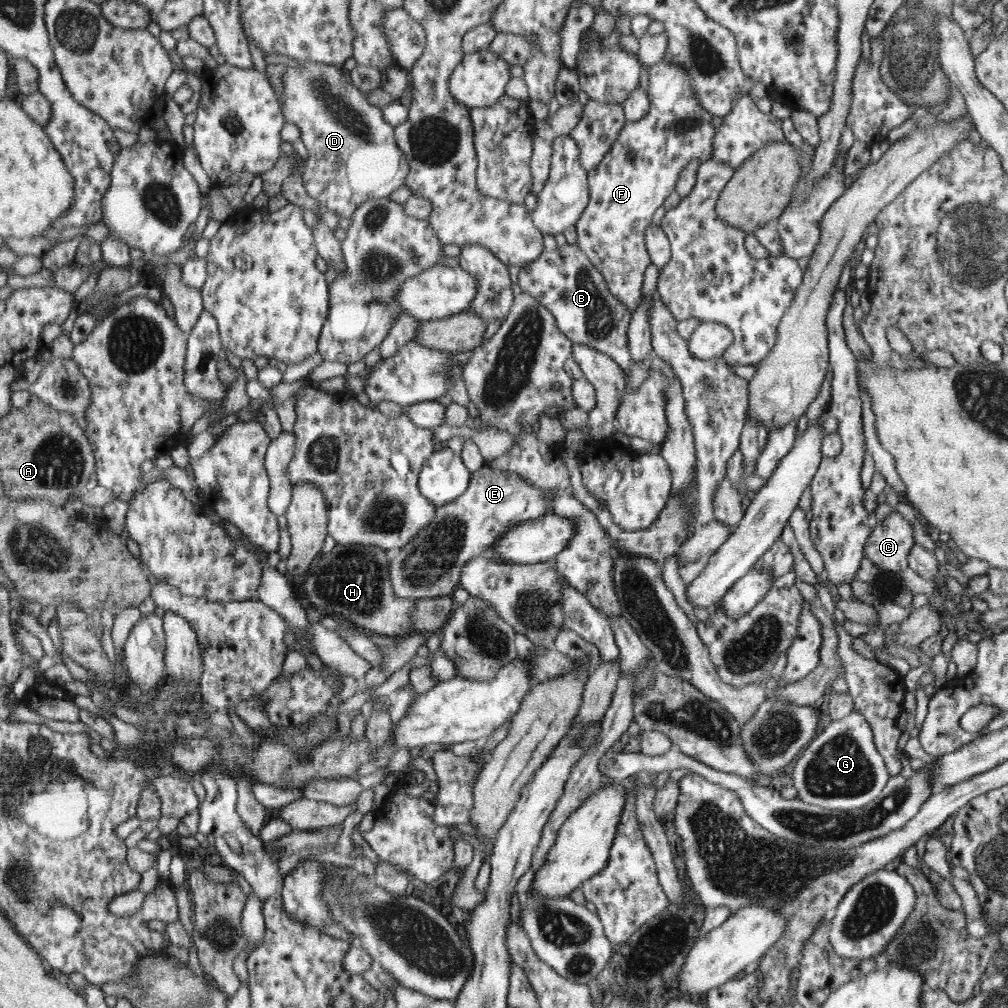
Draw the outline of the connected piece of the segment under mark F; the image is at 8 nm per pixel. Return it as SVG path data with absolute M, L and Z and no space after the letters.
M670 60L658 61L650 65L650 68L648 94L652 105L649 113L638 122L626 120L610 151L596 168L590 170L589 185L592 191L590 204L575 226L578 246L605 276L609 290L629 307L632 316L641 302L645 270L652 264L645 246L645 234L652 225L654 210L658 210L664 204L664 200L674 192L674 184L678 184L682 172L685 172L686 165L690 165L690 161L698 159L704 163L712 158L715 136L714 128L710 124L712 114L702 106L701 100L694 94L692 75Z

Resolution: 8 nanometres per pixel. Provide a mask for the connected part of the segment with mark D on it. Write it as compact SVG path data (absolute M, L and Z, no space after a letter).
M298 61L298 63L300 66L297 67L286 66L288 71L283 75L285 88L284 94L281 96L282 115L284 115L284 120L293 122L298 127L301 132L300 138L304 142L309 155L306 165L304 162L303 186L312 198L315 198L320 204L326 206L328 210L332 210L332 212L340 218L350 219L353 217L358 206L364 204L364 202L368 202L375 198L388 197L390 193L392 194L392 192L396 190L396 188L400 188L400 186L406 184L406 180L409 180L409 174L411 172L409 161L406 158L405 153L401 150L401 147L398 145L396 128L384 119L382 108L371 105L367 100L368 95L364 96L358 92L352 84L351 78L347 78L347 76L350 76L348 70L345 70L343 67L328 66L326 63L322 62Z

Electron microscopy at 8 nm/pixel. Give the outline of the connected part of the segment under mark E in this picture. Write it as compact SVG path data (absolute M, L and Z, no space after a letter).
M484 465L481 470L473 473L469 489L457 500L450 502L446 506L437 508L436 516L410 541L404 545L400 552L389 561L389 574L393 580L394 594L398 598L430 599L452 595L459 586L461 575L465 565L475 557L483 554L483 549L488 548L496 541L501 540L506 532L524 521L530 521L538 517L545 516L550 512L549 502L551 495L532 487L526 483L520 474L496 471Z

